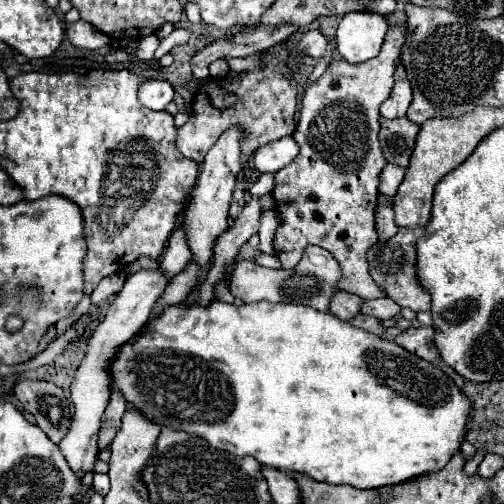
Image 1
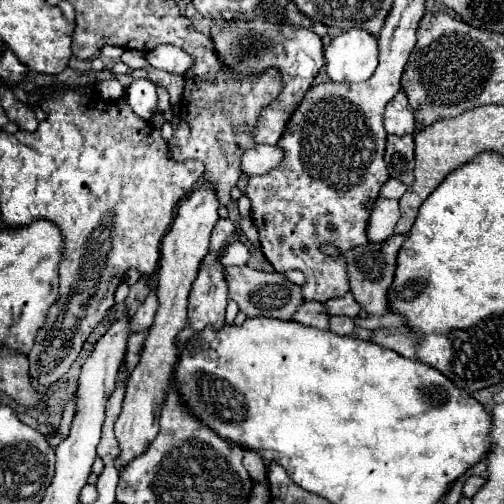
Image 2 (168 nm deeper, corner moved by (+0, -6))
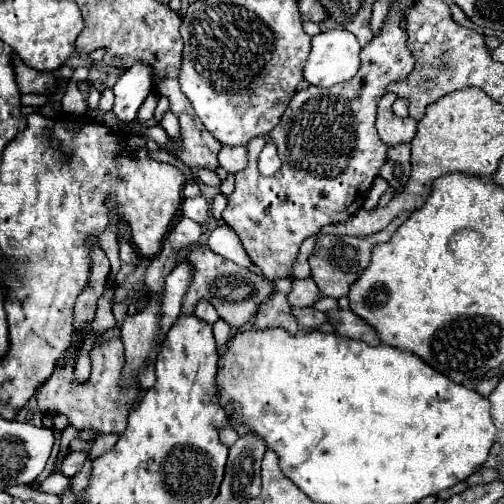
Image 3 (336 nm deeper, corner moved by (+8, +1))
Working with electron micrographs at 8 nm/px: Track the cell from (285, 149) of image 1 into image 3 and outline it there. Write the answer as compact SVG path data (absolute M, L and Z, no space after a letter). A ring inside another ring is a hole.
M238 145L238 147L222 147L218 153L220 167L224 167L228 173L238 173L248 167L248 147Z

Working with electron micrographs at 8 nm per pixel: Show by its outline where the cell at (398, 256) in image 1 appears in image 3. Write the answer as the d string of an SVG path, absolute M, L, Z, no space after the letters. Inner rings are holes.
M396 219L388 229L372 235L372 237L348 237L348 235L318 235L316 249L310 255L310 269L312 269L312 279L320 287L320 291L326 297L346 297L350 293L350 287L358 281L358 277L364 273L364 267L368 267L372 259L372 249L380 241L388 241L394 235L394 229L400 225L402 219Z

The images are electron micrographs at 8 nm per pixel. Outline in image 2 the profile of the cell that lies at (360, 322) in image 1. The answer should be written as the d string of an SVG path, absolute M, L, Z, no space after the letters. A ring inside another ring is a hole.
M332 316L328 322L328 330L340 334L340 336L350 336L354 332L356 324L352 318L344 318L344 316Z

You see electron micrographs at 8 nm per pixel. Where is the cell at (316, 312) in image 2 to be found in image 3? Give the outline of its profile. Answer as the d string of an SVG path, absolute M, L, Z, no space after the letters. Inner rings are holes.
M276 279L274 281L276 293L260 305L256 317L254 317L254 327L284 327L288 333L296 335L298 333L298 321L292 315L292 305L288 303L288 293L292 291L292 281L290 279Z

